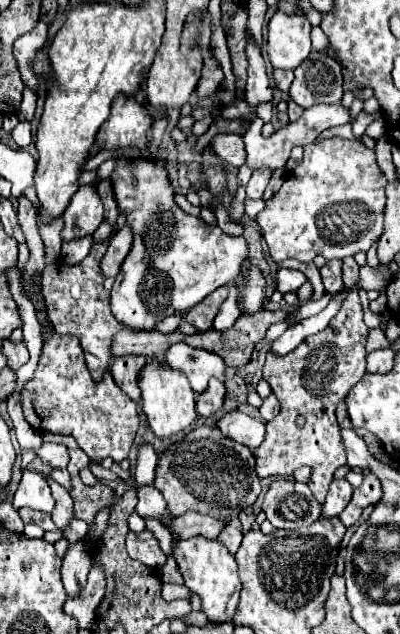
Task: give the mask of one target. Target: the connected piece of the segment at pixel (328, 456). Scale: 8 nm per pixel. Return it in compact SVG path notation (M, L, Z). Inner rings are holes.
M351 292L329 326L309 336L287 356L267 352L263 366L263 378L271 384L273 392L281 402L281 412L277 418L267 422L267 434L263 444L255 450L257 474L267 476L291 476L301 466L311 466L313 474L309 488L319 504L325 502L327 488L333 480L333 472L345 464L345 444L341 442L341 428L335 420L335 408L349 390L365 376L365 340L369 328L363 322L363 306L359 294ZM297 414L307 418L303 428L295 426Z

